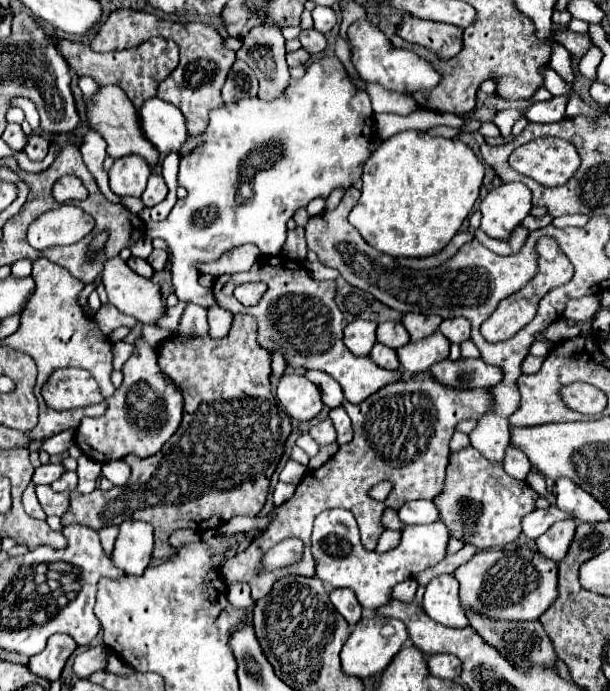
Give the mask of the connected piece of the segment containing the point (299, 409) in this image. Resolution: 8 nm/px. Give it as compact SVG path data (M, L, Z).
M284 374L278 382L276 396L286 408L288 416L298 422L312 420L324 408L318 388L306 380L306 376Z

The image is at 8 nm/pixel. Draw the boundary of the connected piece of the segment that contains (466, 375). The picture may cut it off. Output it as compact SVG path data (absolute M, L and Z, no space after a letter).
M460 358L456 362L444 360L440 364L434 364L430 368L430 374L436 376L436 380L440 380L442 384L454 388L490 388L504 378L502 368L486 364L482 358Z

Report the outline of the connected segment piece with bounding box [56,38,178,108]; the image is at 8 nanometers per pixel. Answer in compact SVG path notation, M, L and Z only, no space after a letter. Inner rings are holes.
M56 38L56 48L78 78L90 76L96 80L98 86L112 86L112 84L120 86L136 108L142 108L142 104L148 98L156 96L158 84L178 64L178 46L166 38L152 38L152 40L142 42L140 46L126 48L126 50L112 50L112 52L94 52L90 46L82 42L70 42L70 40Z

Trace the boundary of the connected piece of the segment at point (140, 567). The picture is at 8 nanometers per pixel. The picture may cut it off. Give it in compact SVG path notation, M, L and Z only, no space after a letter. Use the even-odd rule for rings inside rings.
M126 520L114 544L112 562L126 574L142 574L150 564L154 550L154 528L148 522Z

